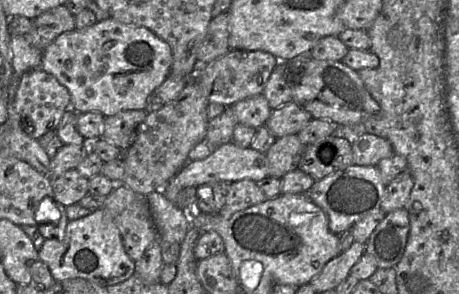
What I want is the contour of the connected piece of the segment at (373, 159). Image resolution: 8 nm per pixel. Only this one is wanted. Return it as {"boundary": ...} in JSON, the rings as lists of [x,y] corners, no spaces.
{"boundary":[[[365,133],[351,139],[353,163],[360,166],[377,166],[380,160],[394,154],[388,140],[374,134]]]}

